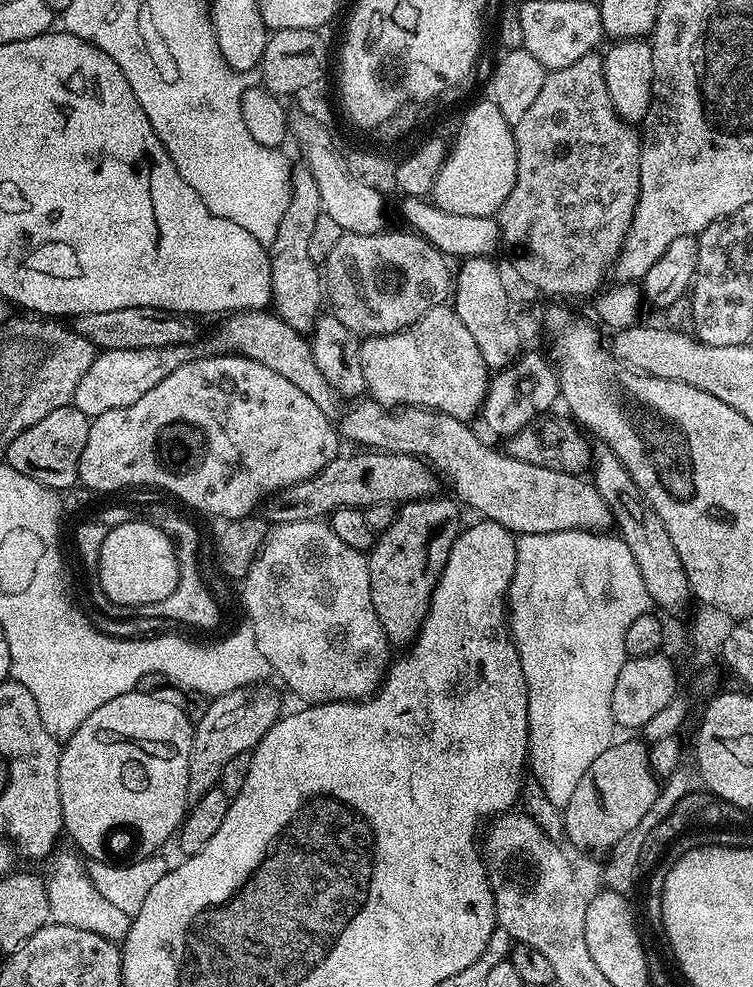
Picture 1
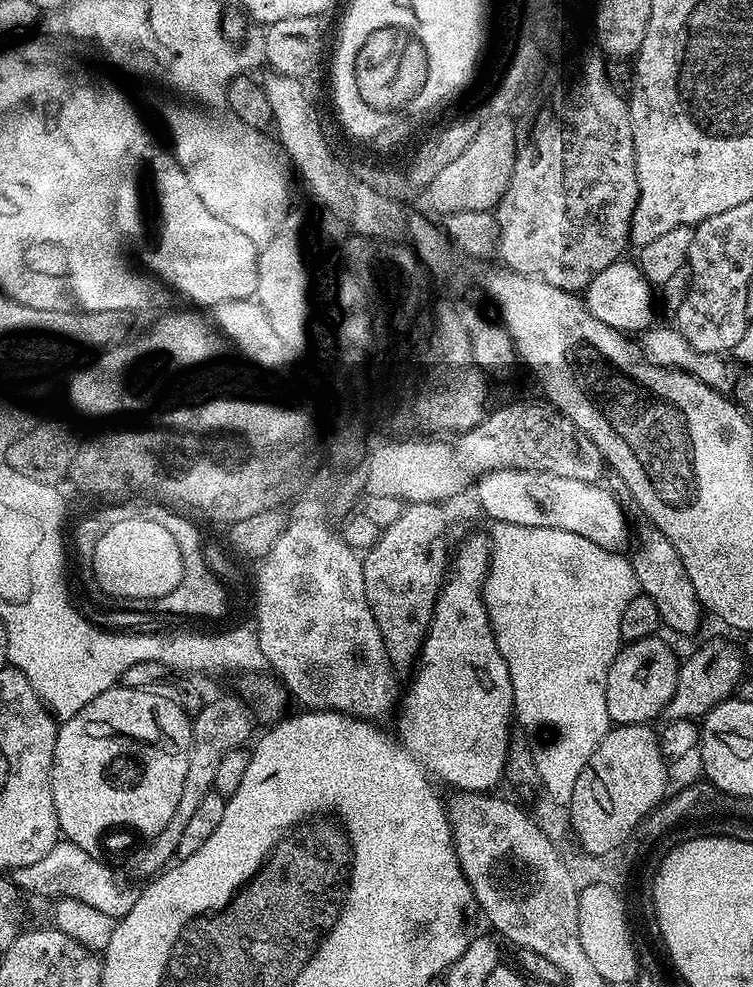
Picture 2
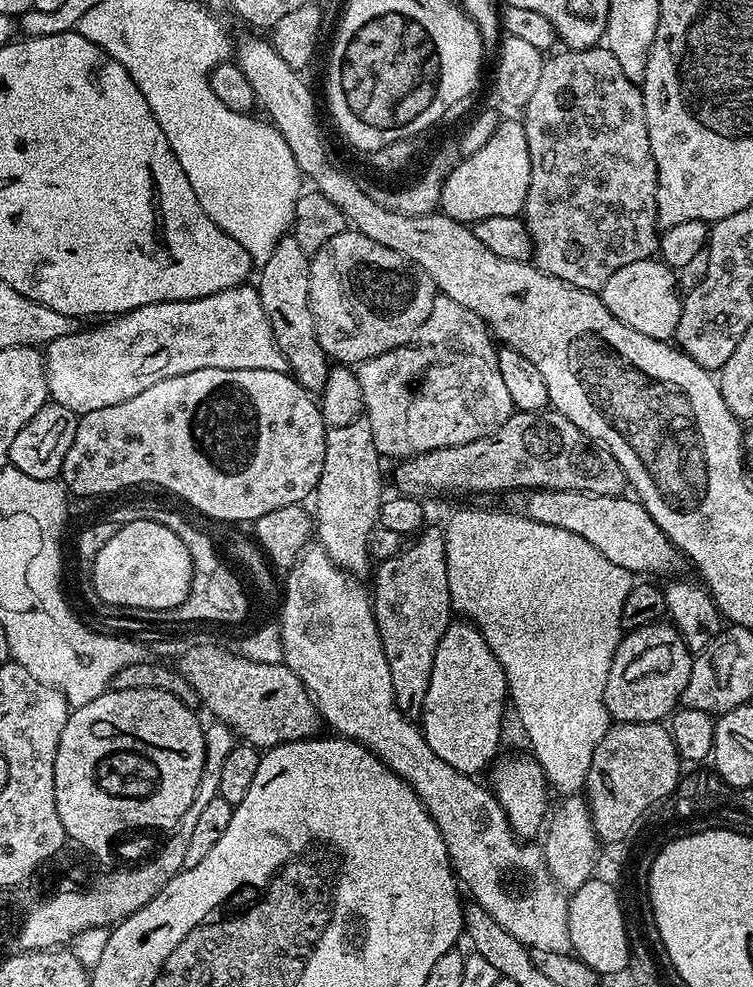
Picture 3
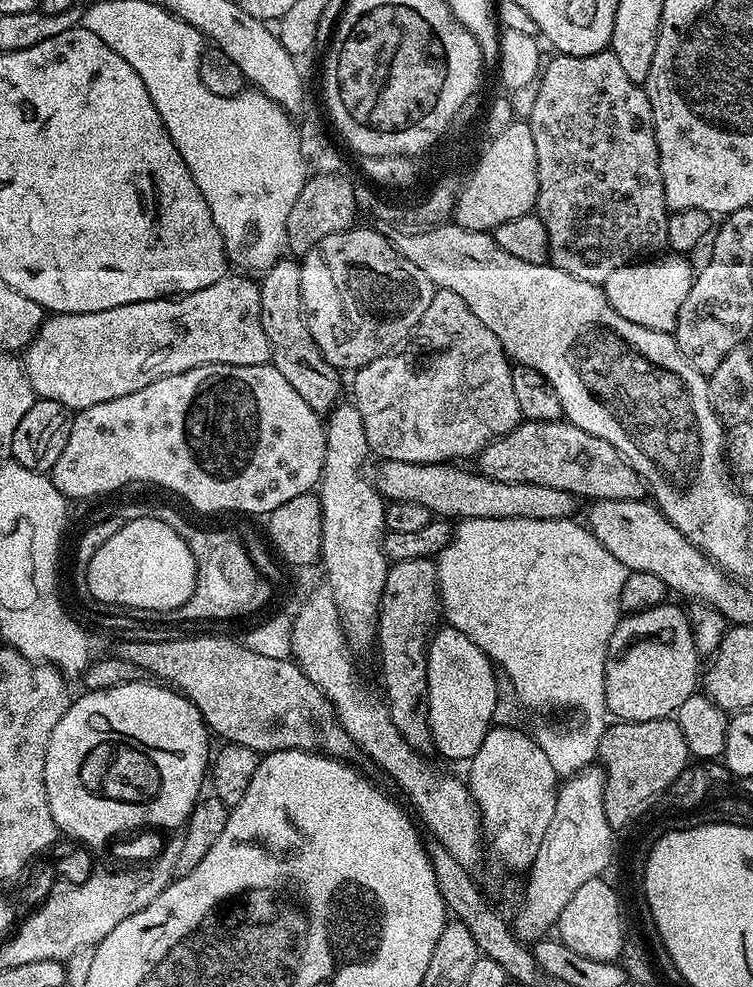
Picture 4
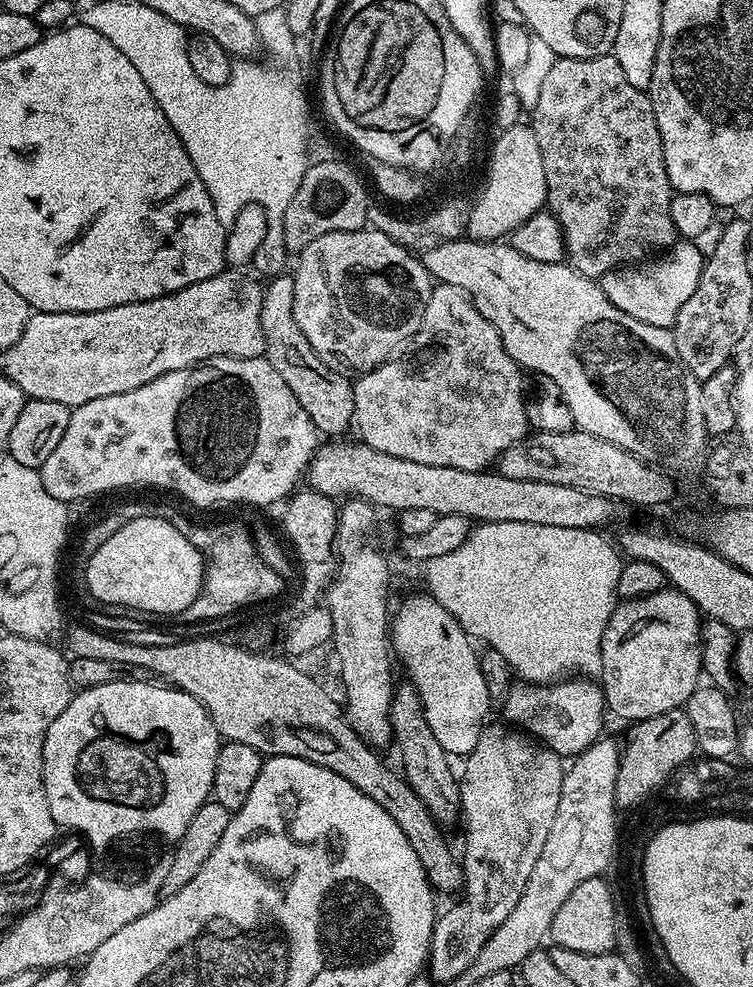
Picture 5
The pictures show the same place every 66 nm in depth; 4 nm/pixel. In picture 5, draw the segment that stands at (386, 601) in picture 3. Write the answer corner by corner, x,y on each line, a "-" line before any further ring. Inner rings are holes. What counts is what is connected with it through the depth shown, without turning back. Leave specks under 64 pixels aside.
397,683
392,690
390,714
392,723
392,738
395,747
400,747
400,764
402,775
408,785
422,798
426,810
441,826
447,826
461,819
460,782
457,773
452,773
450,753
434,738
432,722
426,718
424,703
420,697
420,689
415,683
-
404,767
404,768
403,768

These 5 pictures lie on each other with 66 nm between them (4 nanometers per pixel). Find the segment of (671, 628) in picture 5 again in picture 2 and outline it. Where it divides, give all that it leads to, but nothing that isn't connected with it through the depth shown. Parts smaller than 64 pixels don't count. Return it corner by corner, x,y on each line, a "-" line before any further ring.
648,636
633,644
625,643
610,666
606,682
606,710
609,721
617,724
648,724
672,701
678,682
681,661
668,643
656,636

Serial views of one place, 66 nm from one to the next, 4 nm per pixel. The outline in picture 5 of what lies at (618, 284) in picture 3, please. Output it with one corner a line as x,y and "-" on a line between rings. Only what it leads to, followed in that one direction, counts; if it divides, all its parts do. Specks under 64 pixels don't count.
684,238
655,258
610,270
599,277
598,283
606,298
610,298
618,310
630,314
630,318
638,318
638,322
646,322
650,326
671,329
678,318
678,310
682,310
682,305
698,287
705,259
698,246
691,239

